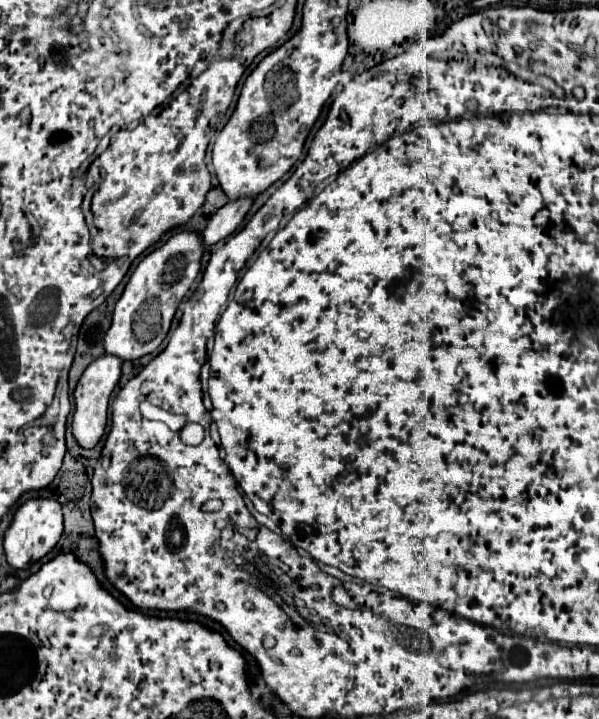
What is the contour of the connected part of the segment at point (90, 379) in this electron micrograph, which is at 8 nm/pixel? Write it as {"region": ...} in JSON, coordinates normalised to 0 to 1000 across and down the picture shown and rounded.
{"region":[[[170,494],[144,510],[140,522],[134,524],[134,530],[124,541],[127,572],[124,572],[120,599],[124,599],[124,608],[130,611],[130,616],[140,624],[154,624],[167,613],[167,608],[174,605],[177,583],[180,583],[180,555],[184,555],[184,547],[190,544],[190,538],[197,535],[197,530],[200,530],[200,519],[204,519],[204,502],[190,494]]]}

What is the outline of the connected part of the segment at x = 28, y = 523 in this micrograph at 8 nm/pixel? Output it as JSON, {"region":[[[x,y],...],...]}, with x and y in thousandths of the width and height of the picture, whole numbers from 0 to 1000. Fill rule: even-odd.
{"region":[[[57,691],[43,694],[23,713],[17,733],[7,741],[7,766],[10,780],[23,791],[43,791],[50,783],[73,775],[104,744],[104,702],[93,694]]]}

